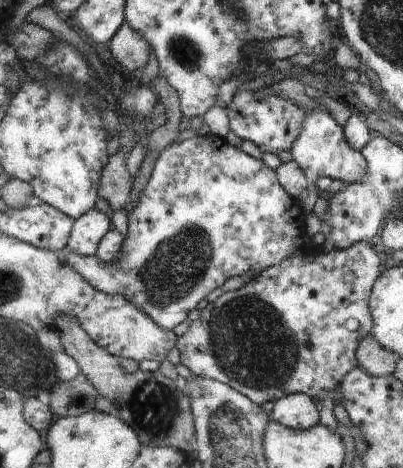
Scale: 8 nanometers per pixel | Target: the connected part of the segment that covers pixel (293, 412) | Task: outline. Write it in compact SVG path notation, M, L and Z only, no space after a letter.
M291 393L275 401L271 418L294 430L313 429L320 424L319 410L310 395Z

